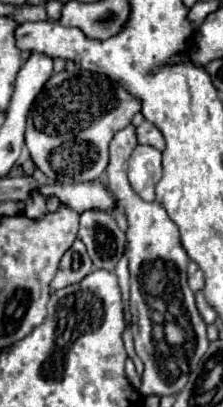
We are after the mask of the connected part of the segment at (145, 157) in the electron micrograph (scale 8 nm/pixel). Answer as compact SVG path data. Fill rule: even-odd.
M138 145L128 163L128 181L132 189L144 199L154 201L154 187L162 177L160 151L152 145Z

